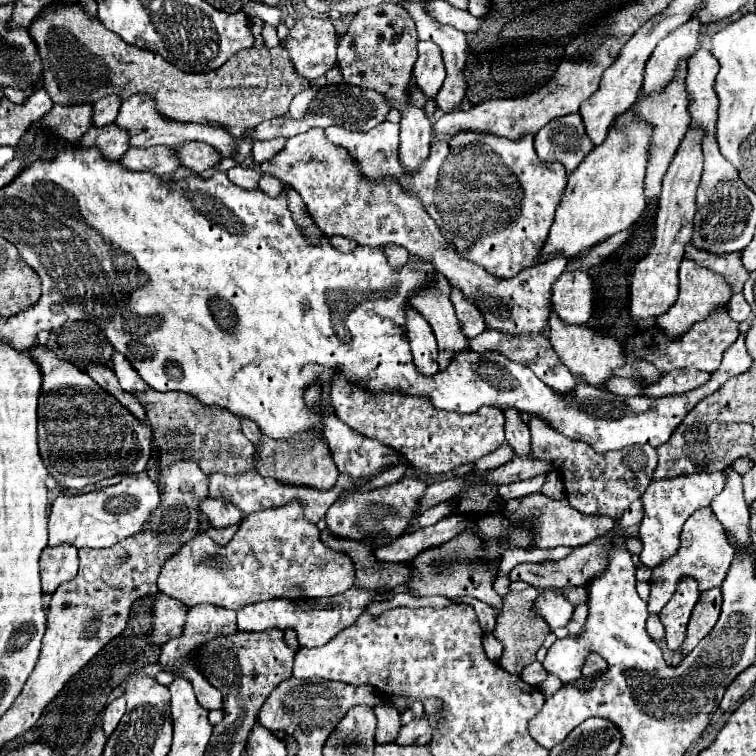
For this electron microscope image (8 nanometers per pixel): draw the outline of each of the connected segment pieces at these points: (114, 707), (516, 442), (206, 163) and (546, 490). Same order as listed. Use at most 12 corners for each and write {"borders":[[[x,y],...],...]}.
{"borders":[[[124,695],[106,707],[102,729],[112,735],[126,711]],[[502,409],[506,443],[518,457],[532,455],[530,429],[516,409]],[[200,141],[176,145],[184,167],[196,173],[220,161],[210,145]],[[558,471],[548,475],[542,493],[552,499],[564,497],[564,483]]]}

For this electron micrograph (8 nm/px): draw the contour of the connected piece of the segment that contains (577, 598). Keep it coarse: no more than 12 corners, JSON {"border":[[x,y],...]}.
{"border":[[566,587],[560,593],[572,603],[588,601],[586,587]]}

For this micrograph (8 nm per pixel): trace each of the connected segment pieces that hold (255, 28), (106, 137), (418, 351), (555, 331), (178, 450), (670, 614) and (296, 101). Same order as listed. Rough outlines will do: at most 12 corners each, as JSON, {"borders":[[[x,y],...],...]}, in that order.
{"borders":[[[250,17],[248,25],[254,33],[254,47],[264,47],[260,17]],[[116,125],[90,127],[76,147],[98,147],[106,161],[118,161],[128,139]],[[408,307],[410,339],[416,371],[438,373],[432,327]],[[548,321],[548,337],[574,377],[602,387],[626,363],[612,337]],[[120,353],[112,369],[146,409],[160,469],[256,471],[238,417],[160,393]],[[680,581],[658,617],[668,649],[680,651],[700,593]],[[314,91],[298,93],[290,103],[290,117],[302,119]]]}

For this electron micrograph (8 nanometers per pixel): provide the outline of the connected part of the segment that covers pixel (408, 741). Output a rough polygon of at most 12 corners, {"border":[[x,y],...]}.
{"border":[[414,719],[398,733],[398,745],[424,745],[432,739],[428,719]]}

